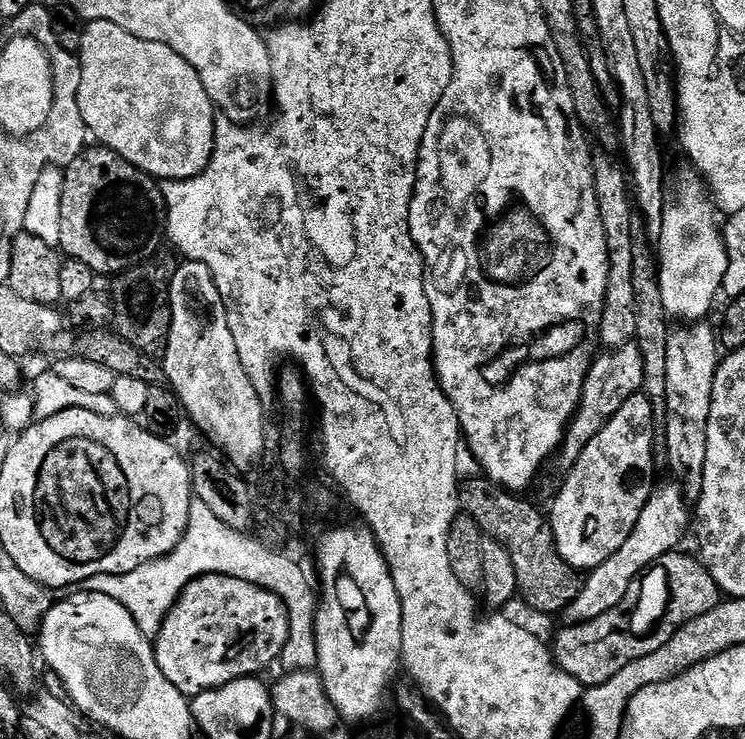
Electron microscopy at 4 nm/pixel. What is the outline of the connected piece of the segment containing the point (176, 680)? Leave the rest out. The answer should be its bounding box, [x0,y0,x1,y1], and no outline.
[154,574,288,698]

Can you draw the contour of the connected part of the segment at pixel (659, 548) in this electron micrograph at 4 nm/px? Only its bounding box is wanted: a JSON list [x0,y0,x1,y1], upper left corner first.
[564,482,692,624]

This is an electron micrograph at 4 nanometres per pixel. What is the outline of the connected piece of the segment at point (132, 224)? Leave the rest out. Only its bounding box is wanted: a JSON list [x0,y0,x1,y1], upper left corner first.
[58,146,168,278]

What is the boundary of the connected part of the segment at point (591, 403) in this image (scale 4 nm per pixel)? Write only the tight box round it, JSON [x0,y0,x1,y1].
[554,342,643,474]

